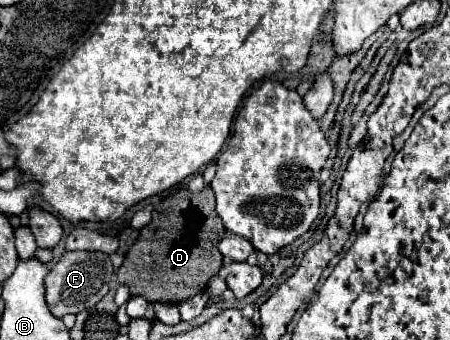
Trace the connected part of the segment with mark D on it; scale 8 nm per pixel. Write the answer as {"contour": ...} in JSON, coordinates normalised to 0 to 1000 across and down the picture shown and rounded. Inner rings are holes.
{"contour":[[[456,550],[447,568],[420,568],[416,556],[398,556],[344,609],[336,656],[313,674],[304,709],[278,744],[273,779],[260,797],[260,832],[287,844],[291,868],[313,868],[331,891],[402,891],[429,868],[442,868],[456,856],[464,821],[478,815],[491,791],[496,750],[487,744],[482,721],[496,691],[500,668],[491,638],[478,626],[478,574],[469,568],[469,556]]]}

